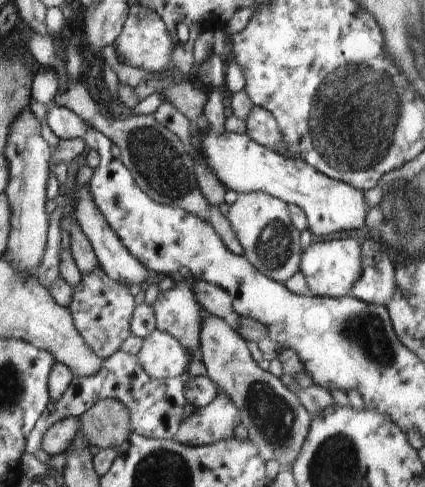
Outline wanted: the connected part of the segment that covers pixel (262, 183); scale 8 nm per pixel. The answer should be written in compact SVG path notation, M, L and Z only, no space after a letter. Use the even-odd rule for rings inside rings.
M224 131L221 135L202 134L201 150L218 180L237 194L262 191L287 204L299 206L306 215L307 228L314 236L364 228L369 206L364 192L344 181L323 175L303 160L286 157L260 146L246 133Z

